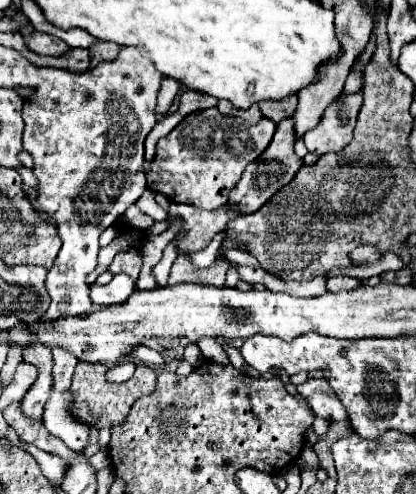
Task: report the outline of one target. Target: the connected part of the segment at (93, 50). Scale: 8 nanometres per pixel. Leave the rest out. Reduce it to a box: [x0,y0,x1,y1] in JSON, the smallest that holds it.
[90,40,120,68]

